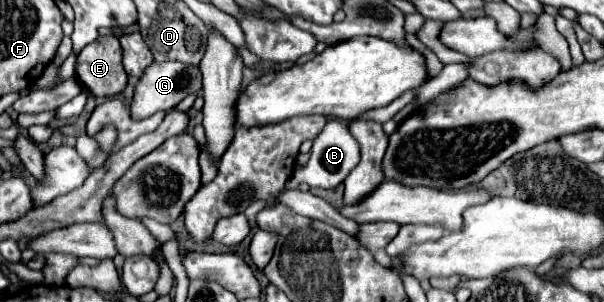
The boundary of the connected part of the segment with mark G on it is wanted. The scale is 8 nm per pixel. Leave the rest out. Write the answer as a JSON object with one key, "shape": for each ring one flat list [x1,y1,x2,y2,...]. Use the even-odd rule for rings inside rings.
{"shape":[[154,62,152,66,148,66,148,70,144,70,134,88,134,98,130,102,132,118,148,118,158,110,174,108,182,98,200,90,202,90,202,78,198,66,188,66,182,62,162,62,162,64]]}

